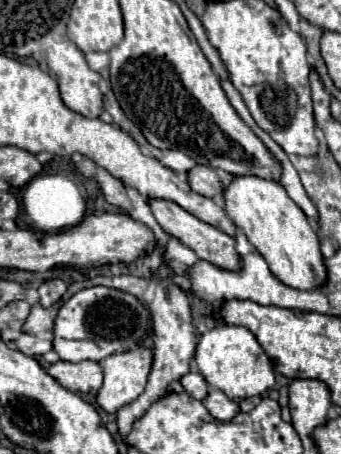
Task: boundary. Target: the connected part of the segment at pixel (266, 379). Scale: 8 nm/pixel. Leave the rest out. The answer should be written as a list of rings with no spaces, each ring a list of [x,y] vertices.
[[[224,324],[224,326],[216,326],[216,328],[208,330],[198,340],[194,358],[198,362],[198,368],[200,368],[200,374],[204,376],[204,380],[210,386],[222,390],[234,402],[240,402],[240,400],[252,398],[252,396],[260,396],[274,386],[272,362],[260,348],[256,336],[244,326]]]

